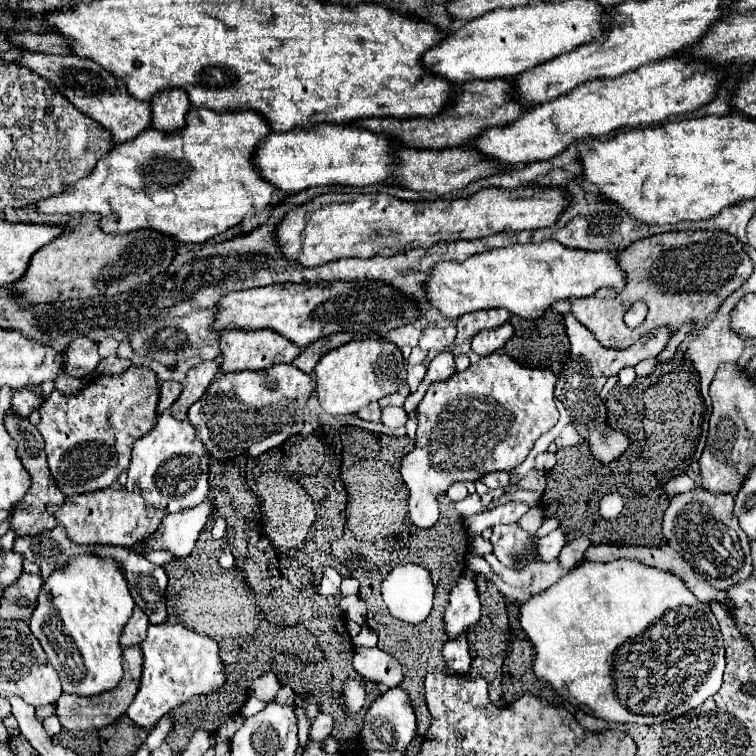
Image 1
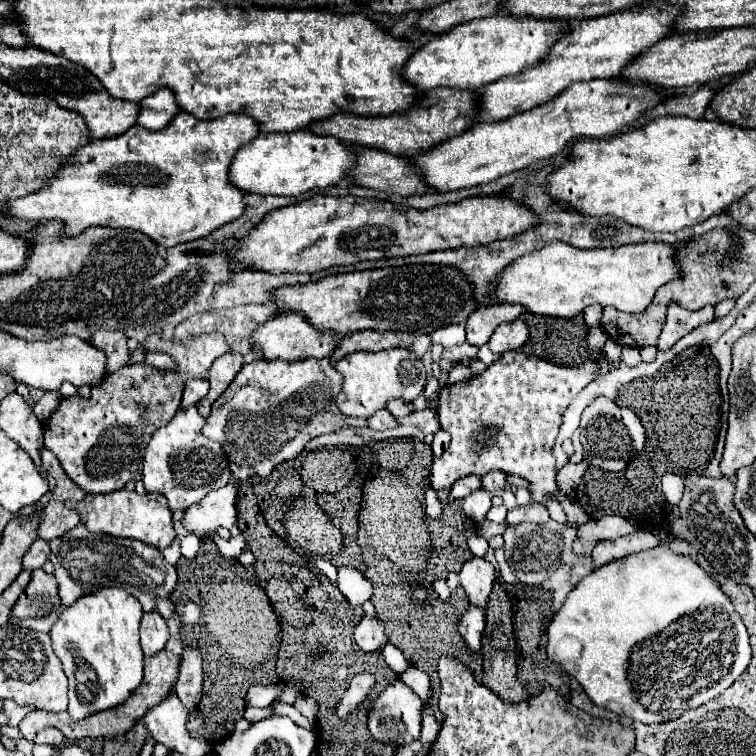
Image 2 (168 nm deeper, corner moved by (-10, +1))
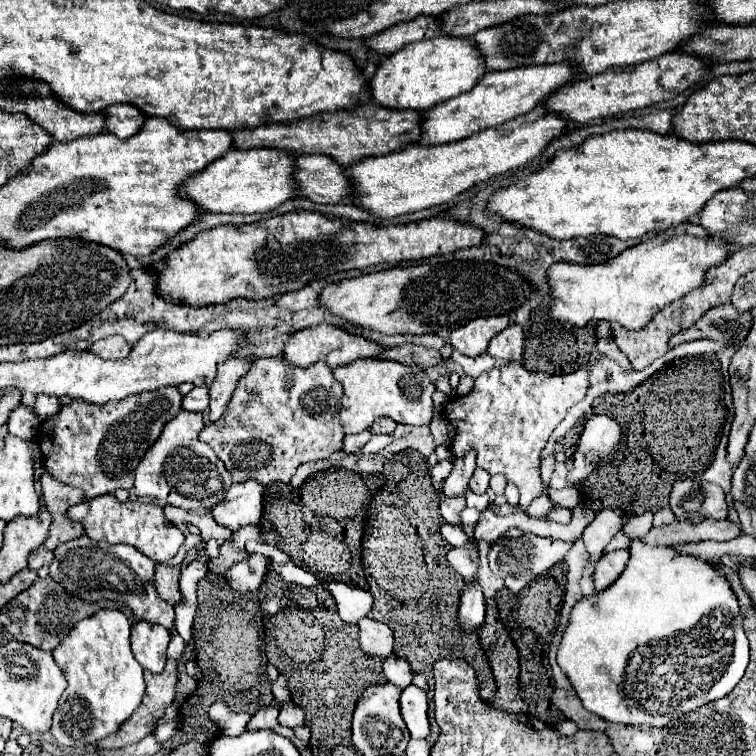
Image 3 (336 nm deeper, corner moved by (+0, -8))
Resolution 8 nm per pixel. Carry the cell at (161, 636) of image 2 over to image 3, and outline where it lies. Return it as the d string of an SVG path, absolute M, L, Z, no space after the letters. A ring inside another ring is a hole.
M138 622L132 626L132 652L136 660L148 672L162 672L166 664L166 648L170 642L170 634L164 626Z

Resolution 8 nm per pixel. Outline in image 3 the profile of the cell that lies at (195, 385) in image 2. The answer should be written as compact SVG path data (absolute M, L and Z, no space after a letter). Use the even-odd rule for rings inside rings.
M194 388L188 396L184 396L182 400L182 408L190 410L190 412L204 412L208 408L210 396L208 396L208 388Z

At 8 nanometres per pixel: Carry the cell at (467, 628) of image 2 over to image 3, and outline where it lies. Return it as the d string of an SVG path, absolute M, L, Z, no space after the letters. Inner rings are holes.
M474 580L474 584L464 586L462 604L458 610L458 622L464 630L478 628L484 622L484 596L478 580Z

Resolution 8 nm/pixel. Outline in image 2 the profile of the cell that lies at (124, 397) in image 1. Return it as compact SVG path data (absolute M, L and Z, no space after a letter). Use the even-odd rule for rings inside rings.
M132 363L132 365L126 365L126 367L118 369L116 373L110 373L110 375L104 379L102 385L92 387L92 395L90 395L88 399L86 399L86 397L80 397L80 395L76 395L76 397L64 397L62 403L60 403L60 407L52 413L52 417L50 417L48 423L46 423L46 429L44 429L44 445L46 445L48 449L52 449L52 453L56 453L56 457L60 459L62 469L66 471L66 475L68 475L78 487L82 487L86 493L112 493L112 491L118 491L118 489L122 489L128 481L136 481L136 479L140 479L140 475L142 475L144 447L146 447L146 443L150 441L152 431L156 431L158 427L166 425L166 423L176 415L176 411L180 409L182 389L184 389L184 379L182 379L178 373L174 373L174 371L156 369L156 367L146 365L146 363Z

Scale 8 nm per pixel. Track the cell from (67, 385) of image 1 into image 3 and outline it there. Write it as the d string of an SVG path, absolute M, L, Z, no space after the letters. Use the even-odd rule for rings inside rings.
M42 394L42 396L36 396L36 402L34 402L34 414L44 422L48 418L52 418L52 414L56 414L60 410L60 400L56 396L48 396L48 394Z

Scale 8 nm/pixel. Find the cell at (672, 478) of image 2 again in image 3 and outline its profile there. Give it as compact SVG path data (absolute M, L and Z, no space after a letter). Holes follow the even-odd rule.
M648 509L644 514L630 517L626 522L626 526L622 528L622 532L632 540L630 546L630 560L626 564L626 570L622 572L622 576L604 592L598 592L594 596L582 598L570 614L570 626L564 632L564 638L560 642L558 648L558 664L560 668L566 672L566 676L570 678L576 694L580 696L582 704L596 716L608 720L608 722L618 722L618 724L648 724L648 726L666 726L672 718L678 718L680 714L688 714L700 706L704 706L706 702L718 700L726 694L732 692L732 688L740 682L740 678L744 676L744 670L748 666L748 640L742 628L742 614L740 614L740 604L738 598L734 596L734 590L730 588L730 582L726 580L726 576L722 572L718 572L714 568L714 564L700 560L692 554L682 554L676 552L670 546L648 546L642 544L640 537L644 536L651 528L654 513Z

